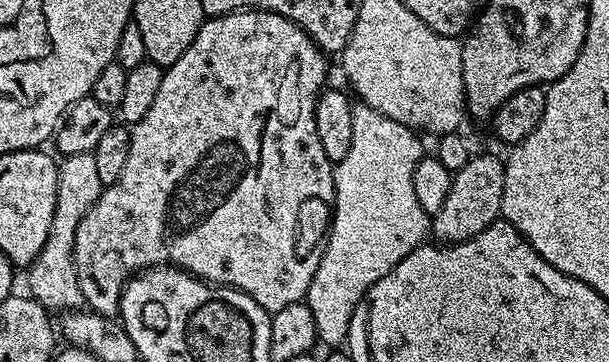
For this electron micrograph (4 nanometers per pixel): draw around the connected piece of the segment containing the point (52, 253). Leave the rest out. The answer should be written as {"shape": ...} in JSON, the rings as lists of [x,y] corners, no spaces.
{"shape":[[[69,154],[58,163],[57,208],[53,212],[53,224],[45,240],[45,248],[37,260],[26,267],[27,286],[30,297],[49,312],[75,312],[84,305],[81,288],[77,288],[77,268],[73,264],[73,244],[77,240],[77,228],[85,220],[85,212],[104,192],[95,167],[93,156],[89,154]]]}

